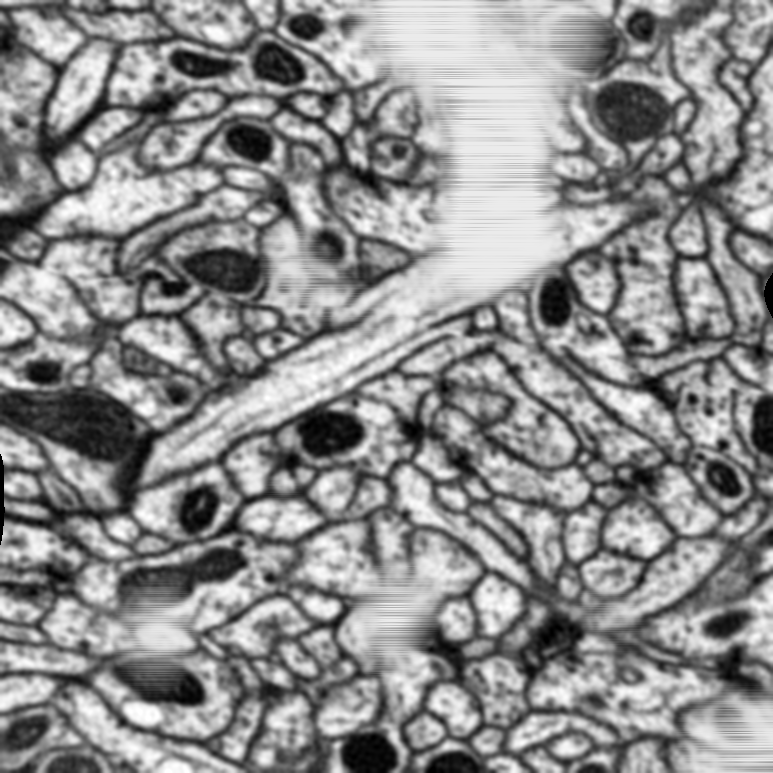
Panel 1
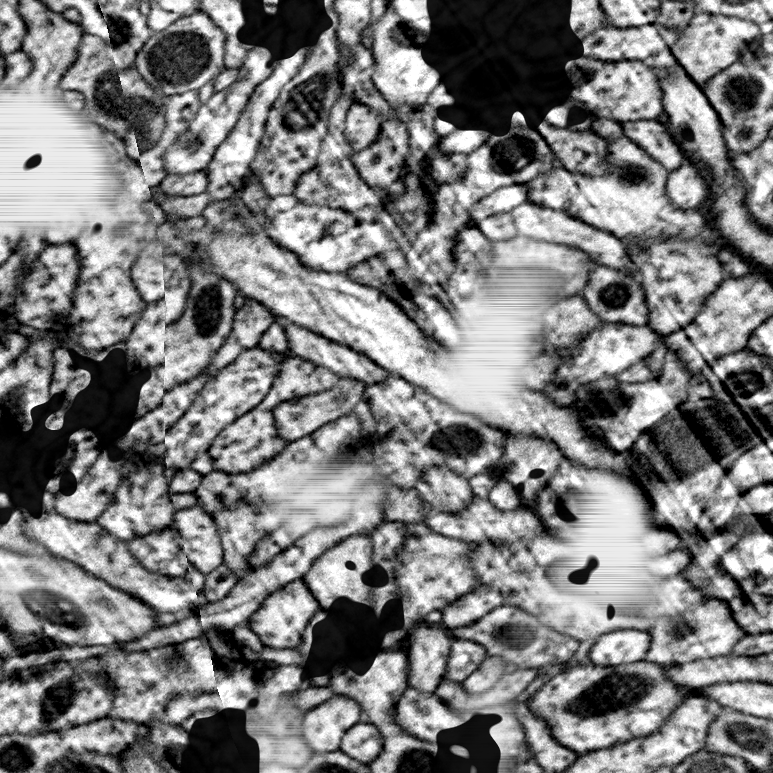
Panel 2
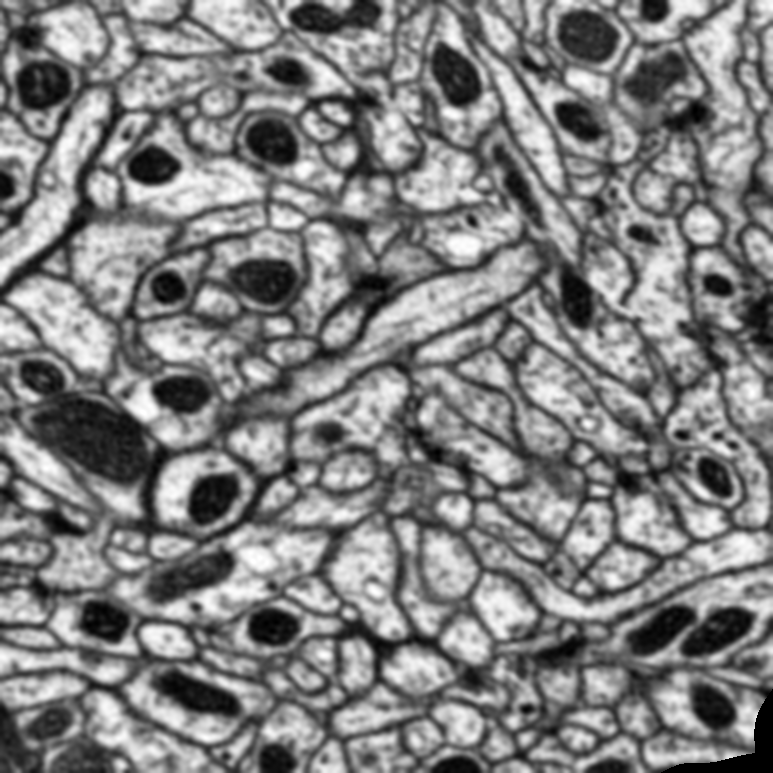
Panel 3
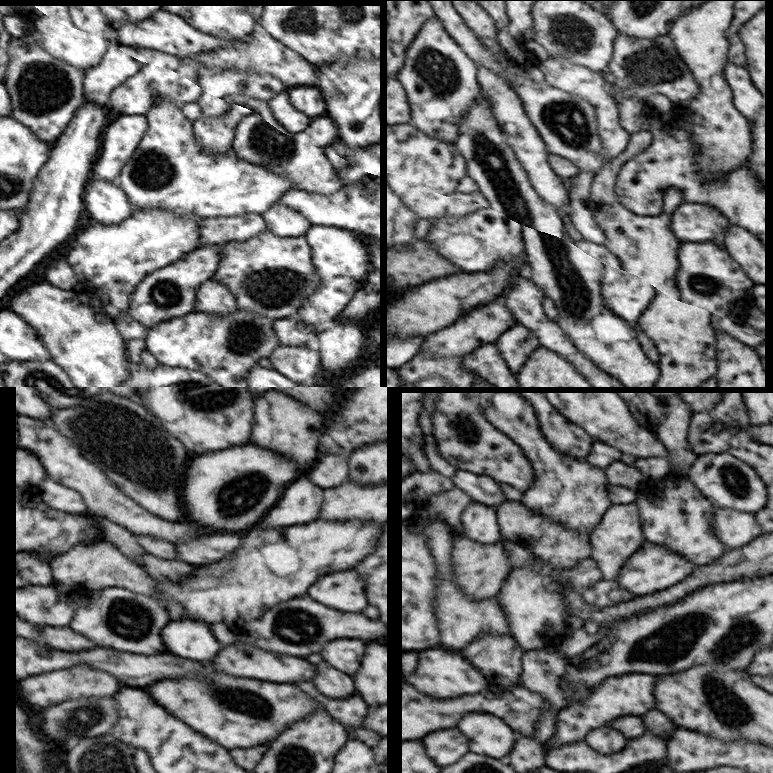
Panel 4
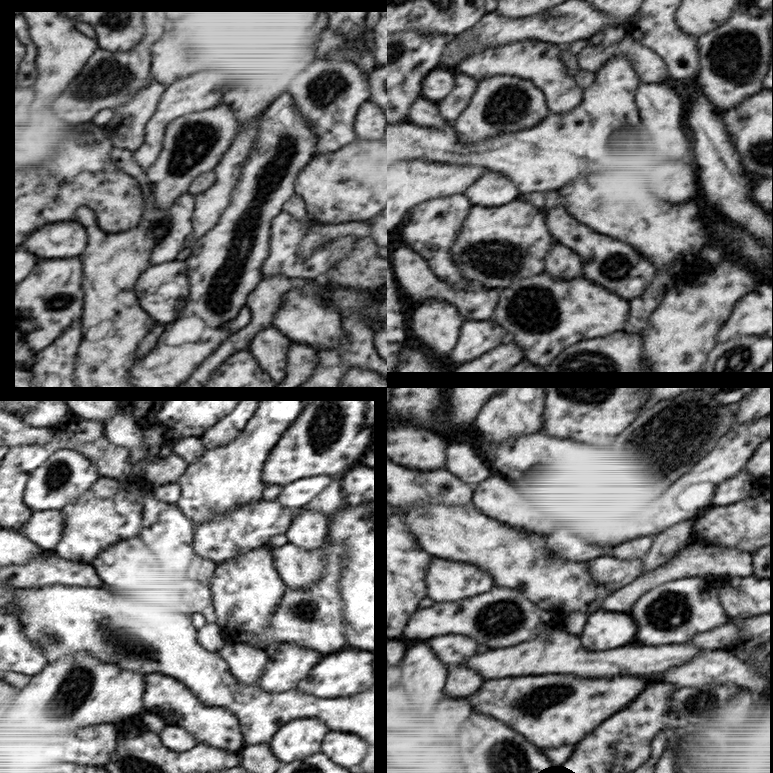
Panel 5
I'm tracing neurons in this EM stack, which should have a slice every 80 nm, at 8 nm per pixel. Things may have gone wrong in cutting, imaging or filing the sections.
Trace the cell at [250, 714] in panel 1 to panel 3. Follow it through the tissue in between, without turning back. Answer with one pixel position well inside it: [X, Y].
[229, 755]

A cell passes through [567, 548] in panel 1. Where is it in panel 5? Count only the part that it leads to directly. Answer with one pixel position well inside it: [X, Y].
[167, 532]

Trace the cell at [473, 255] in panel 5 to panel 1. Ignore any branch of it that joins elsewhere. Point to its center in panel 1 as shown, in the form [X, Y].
[223, 258]

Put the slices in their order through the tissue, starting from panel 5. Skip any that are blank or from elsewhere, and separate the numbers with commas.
5, 4, 3, 2, 1

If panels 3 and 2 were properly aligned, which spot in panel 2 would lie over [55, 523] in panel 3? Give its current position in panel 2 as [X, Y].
[729, 529]

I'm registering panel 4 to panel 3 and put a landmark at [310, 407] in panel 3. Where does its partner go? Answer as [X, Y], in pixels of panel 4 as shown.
[332, 408]

